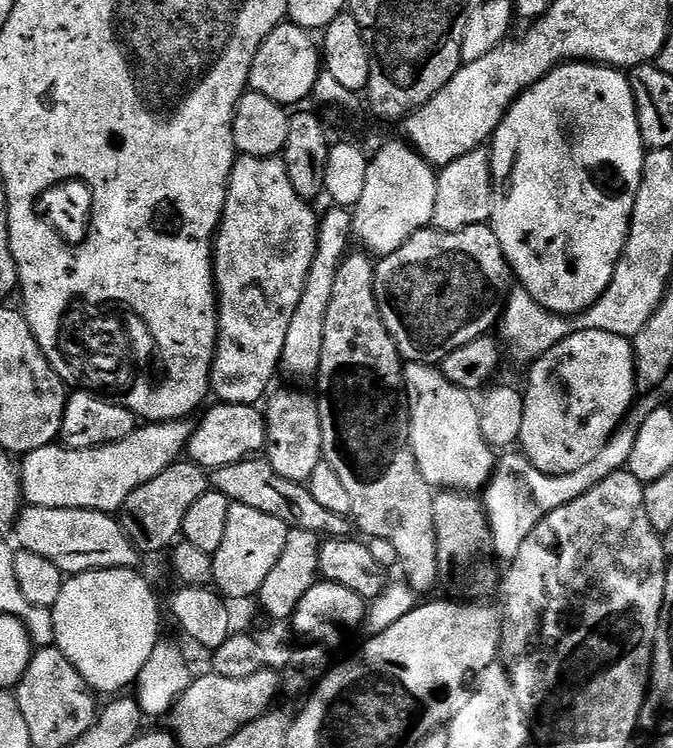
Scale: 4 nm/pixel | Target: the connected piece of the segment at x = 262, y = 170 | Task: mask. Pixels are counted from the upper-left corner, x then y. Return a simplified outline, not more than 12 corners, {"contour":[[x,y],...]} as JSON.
{"contour":[[240,156],[212,245],[219,403],[269,395],[318,212]]}

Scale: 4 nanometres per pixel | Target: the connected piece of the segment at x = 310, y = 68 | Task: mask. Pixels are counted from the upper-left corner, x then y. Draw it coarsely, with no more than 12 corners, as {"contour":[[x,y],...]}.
{"contour":[[285,22],[251,53],[246,84],[285,106],[322,71],[313,33]]}

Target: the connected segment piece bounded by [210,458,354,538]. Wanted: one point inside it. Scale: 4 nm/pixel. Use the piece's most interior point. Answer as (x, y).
(253, 482)

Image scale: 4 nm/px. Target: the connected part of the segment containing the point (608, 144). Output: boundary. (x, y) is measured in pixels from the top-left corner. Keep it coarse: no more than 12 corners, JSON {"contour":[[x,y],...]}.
{"contour":[[565,62],[490,137],[513,277],[576,316],[644,177],[619,68]]}

